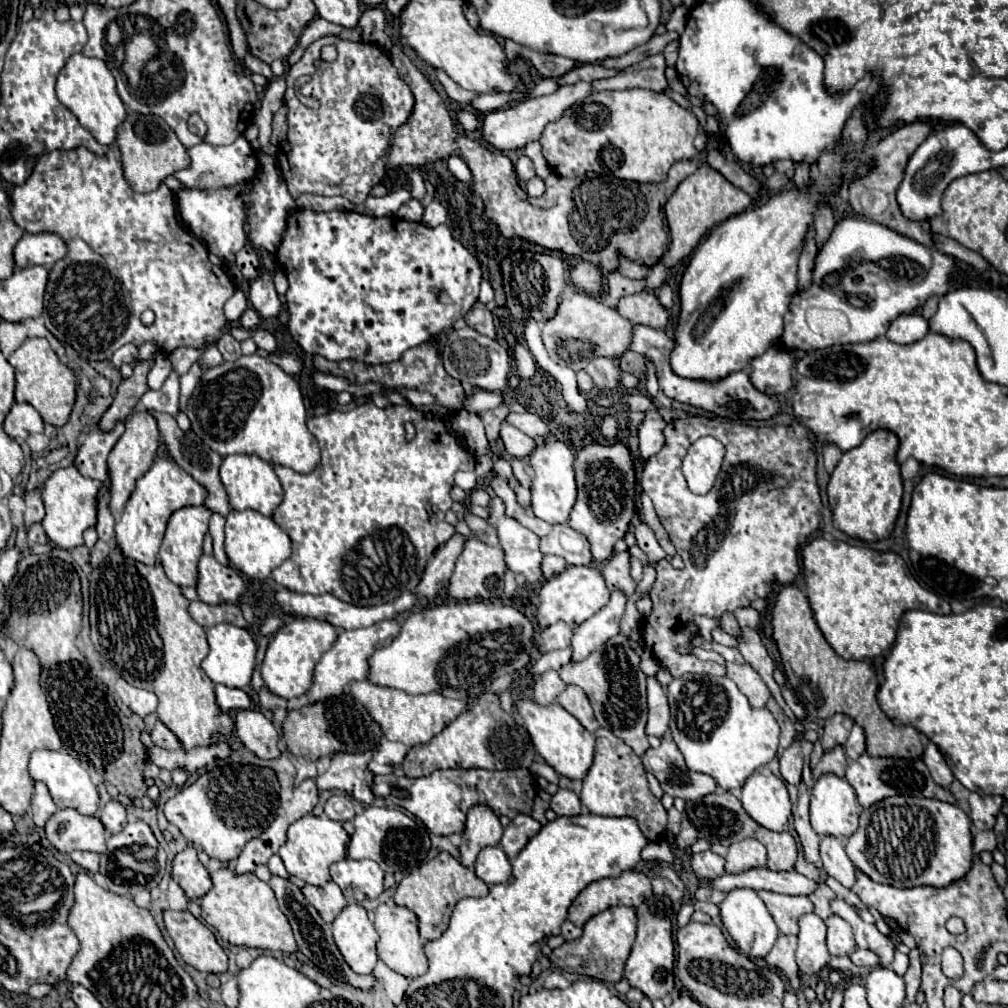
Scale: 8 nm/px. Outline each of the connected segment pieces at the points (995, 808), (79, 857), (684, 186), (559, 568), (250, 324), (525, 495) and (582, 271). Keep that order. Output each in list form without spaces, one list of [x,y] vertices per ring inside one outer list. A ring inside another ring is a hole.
[[[971,792],[969,796],[969,806],[971,806],[971,822],[979,830],[991,830],[995,826],[995,818],[1003,806],[1001,796],[981,796]]]
[[[75,850],[69,854],[73,858],[73,862],[77,862],[81,868],[85,868],[87,872],[97,872],[99,868],[99,854],[95,852],[81,852],[81,850]]]
[[[701,164],[701,168],[695,174],[687,176],[677,186],[673,196],[665,204],[665,216],[667,216],[669,230],[671,230],[671,246],[661,258],[661,262],[669,268],[675,266],[679,260],[687,258],[695,250],[695,246],[707,234],[707,230],[711,230],[715,224],[721,224],[729,216],[743,212],[751,202],[753,198],[747,192],[733,186],[723,174],[719,174],[709,164]]]
[[[545,558],[543,560],[543,574],[545,574],[545,580],[551,580],[553,576],[561,574],[565,570],[565,560],[563,558]]]
[[[248,307],[240,318],[241,326],[248,330],[253,330],[258,328],[262,323],[262,321],[263,319],[251,307]]]
[[[512,476],[510,480],[508,481],[508,485],[510,488],[515,492],[517,501],[525,510],[530,509],[531,504],[531,493],[528,489],[523,487],[520,482],[515,478],[515,476]]]
[[[579,262],[577,266],[573,266],[569,280],[589,294],[601,292],[601,270],[589,262]]]

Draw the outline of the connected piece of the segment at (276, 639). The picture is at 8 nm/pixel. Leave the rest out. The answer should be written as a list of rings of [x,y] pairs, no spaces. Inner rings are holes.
[[[297,616],[291,622],[287,622],[283,628],[277,630],[277,634],[269,642],[269,648],[267,648],[263,666],[261,666],[265,686],[273,694],[283,696],[287,700],[307,692],[313,684],[315,664],[333,646],[333,642],[337,640],[337,634],[339,634],[337,628],[327,620]]]

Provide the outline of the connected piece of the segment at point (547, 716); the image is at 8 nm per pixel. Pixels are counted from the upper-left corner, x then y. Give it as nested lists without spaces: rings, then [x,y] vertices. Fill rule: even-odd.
[[[521,698],[517,700],[517,712],[525,722],[525,728],[531,736],[531,742],[535,750],[545,758],[545,762],[561,776],[581,780],[583,772],[591,766],[591,756],[595,754],[595,738],[591,732],[587,732],[575,716],[571,716],[561,704],[549,704],[541,706],[531,698]]]

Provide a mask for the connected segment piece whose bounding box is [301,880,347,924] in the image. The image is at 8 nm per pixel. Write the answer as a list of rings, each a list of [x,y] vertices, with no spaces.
[[[333,880],[327,882],[325,886],[309,886],[307,884],[301,888],[301,892],[303,892],[305,900],[319,912],[319,916],[327,924],[331,924],[335,920],[335,916],[347,906],[339,886]]]

